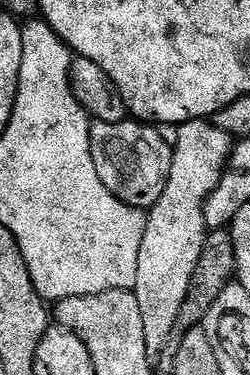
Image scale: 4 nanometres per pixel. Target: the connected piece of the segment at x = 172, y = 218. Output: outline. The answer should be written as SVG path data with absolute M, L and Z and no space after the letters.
M196 121L180 123L173 138L171 172L165 193L146 212L145 237L141 241L141 257L137 257L135 296L141 305L141 321L145 328L147 354L158 357L168 350L177 313L187 300L193 269L201 257L209 229L205 225L205 201L223 180L233 150L230 133L212 123Z

